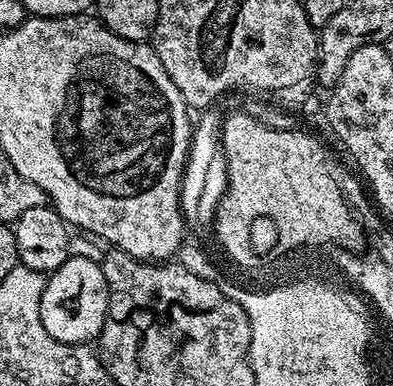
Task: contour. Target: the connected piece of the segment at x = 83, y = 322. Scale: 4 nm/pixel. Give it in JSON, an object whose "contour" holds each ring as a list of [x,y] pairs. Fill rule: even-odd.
{"contour":[[[74,253],[64,265],[60,265],[60,269],[49,272],[46,288],[40,297],[40,321],[56,341],[86,345],[97,340],[101,333],[109,304],[110,290],[101,262]]]}

